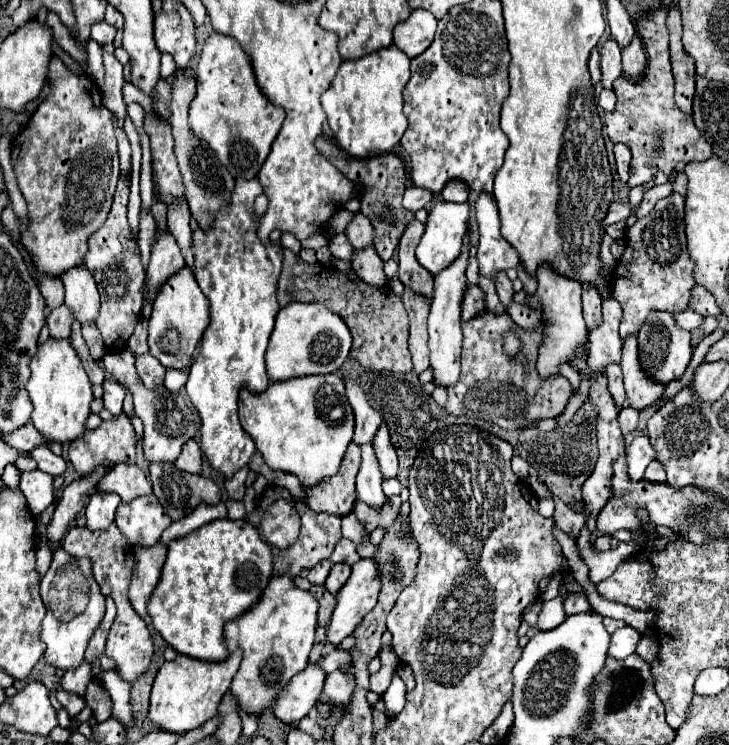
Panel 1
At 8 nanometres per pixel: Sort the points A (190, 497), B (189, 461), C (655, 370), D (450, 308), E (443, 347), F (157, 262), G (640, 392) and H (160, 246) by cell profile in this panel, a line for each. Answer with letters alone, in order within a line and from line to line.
A
B
C
D E
F H
G

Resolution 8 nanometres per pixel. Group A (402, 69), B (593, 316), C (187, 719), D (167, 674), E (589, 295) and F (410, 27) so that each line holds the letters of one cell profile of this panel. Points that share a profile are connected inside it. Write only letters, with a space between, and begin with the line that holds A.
A
B E
C D
F

